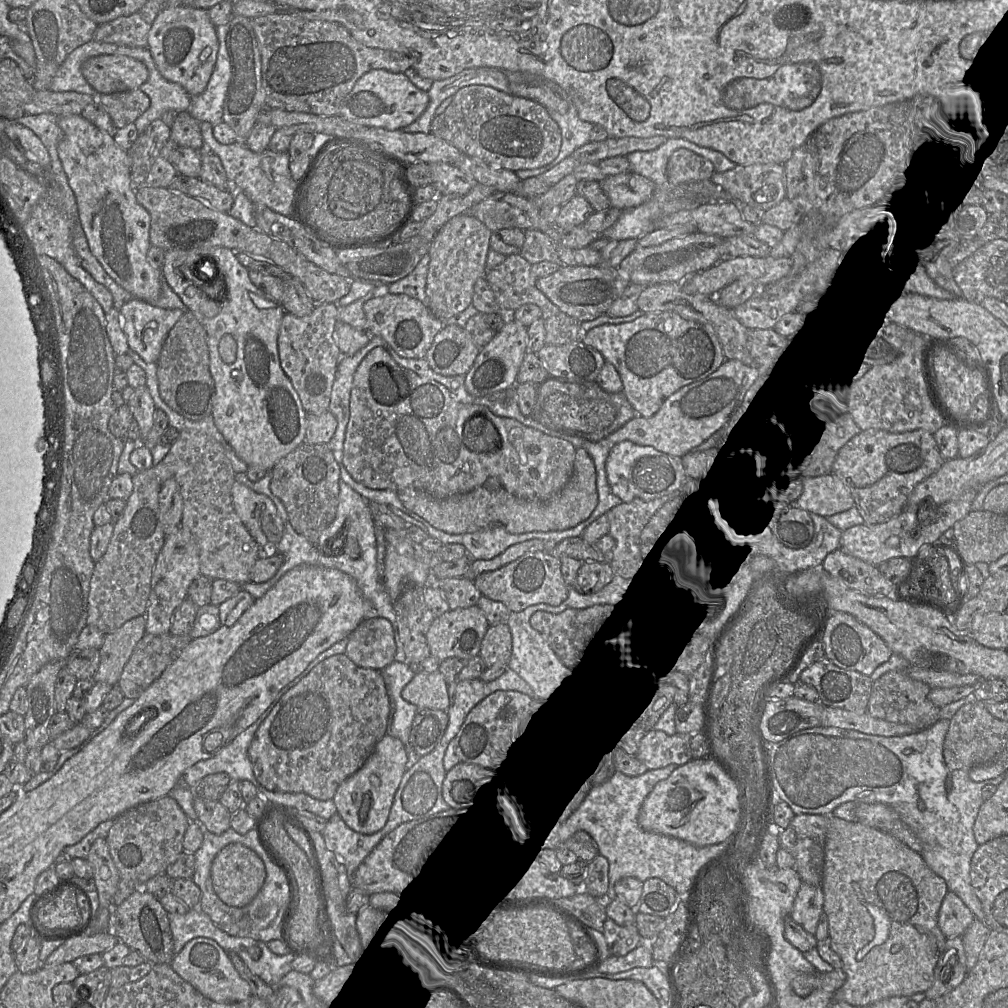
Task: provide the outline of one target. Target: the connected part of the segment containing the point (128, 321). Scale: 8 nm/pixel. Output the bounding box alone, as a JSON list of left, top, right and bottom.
[120,299,183,363]

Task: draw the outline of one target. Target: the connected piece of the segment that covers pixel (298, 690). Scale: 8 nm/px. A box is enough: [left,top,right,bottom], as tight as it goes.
[248,654,390,800]

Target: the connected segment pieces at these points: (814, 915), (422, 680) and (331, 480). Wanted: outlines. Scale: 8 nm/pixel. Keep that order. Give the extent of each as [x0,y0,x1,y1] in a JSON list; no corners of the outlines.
[[790,882,823,935],[402,670,450,711],[270,442,340,542]]

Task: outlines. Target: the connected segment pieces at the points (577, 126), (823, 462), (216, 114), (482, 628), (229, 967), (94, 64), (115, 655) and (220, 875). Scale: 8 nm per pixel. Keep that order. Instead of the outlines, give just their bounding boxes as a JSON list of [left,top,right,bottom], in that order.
[[514,102,593,180],[798,415,860,479],[188,22,232,126],[427,605,489,662],[170,937,252,1002],[82,54,149,95],[93,616,146,686],[211,843,266,907]]

